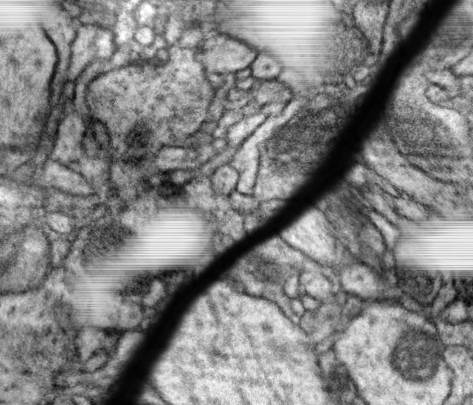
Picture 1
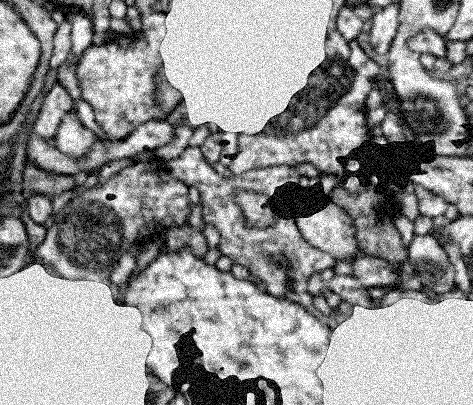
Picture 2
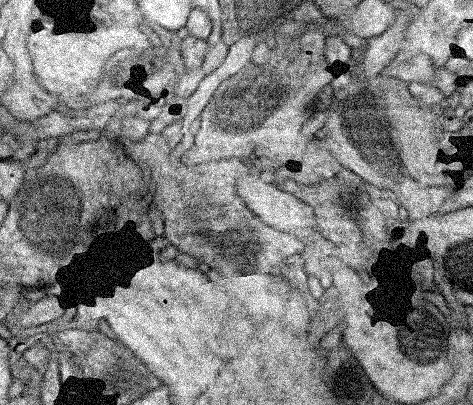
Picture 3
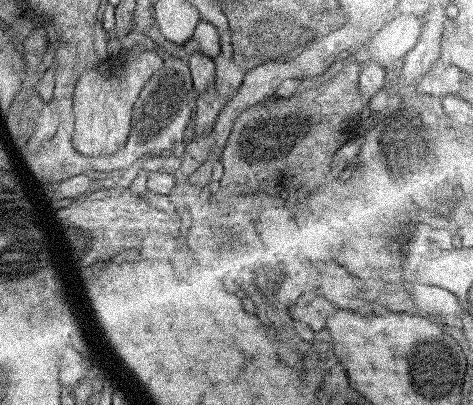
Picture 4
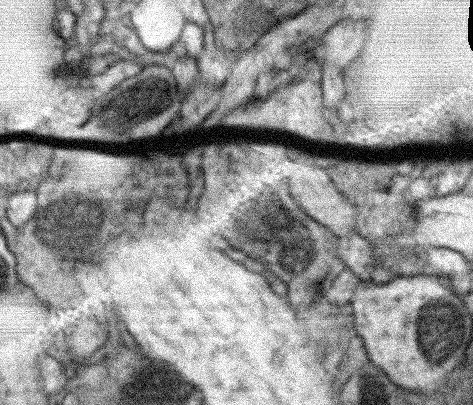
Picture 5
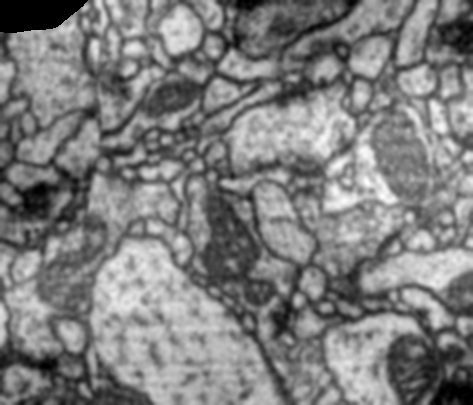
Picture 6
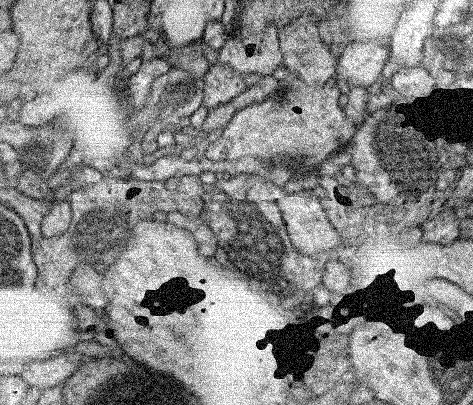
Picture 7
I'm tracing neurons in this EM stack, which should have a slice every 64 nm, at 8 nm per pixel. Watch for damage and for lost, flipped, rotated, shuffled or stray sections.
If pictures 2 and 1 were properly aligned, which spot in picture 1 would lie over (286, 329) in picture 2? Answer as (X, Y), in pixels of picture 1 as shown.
(259, 327)

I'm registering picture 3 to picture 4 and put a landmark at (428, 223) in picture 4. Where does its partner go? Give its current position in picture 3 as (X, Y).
(376, 193)

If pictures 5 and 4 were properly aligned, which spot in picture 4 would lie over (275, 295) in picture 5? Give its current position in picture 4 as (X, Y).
(247, 317)

